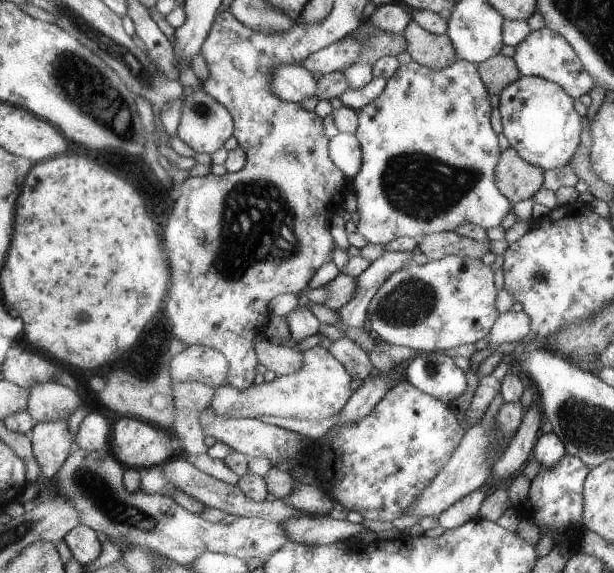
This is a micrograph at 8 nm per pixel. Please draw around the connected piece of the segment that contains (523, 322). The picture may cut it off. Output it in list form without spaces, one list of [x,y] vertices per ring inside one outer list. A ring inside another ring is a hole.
[[[519,308],[498,315],[490,329],[487,347],[496,347],[500,343],[516,341],[529,334],[528,315]]]

